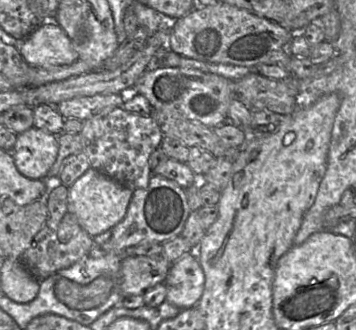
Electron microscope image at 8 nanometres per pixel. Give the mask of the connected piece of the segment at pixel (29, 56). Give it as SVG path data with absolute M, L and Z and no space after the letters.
M45 21L18 45L24 61L32 67L69 65L78 59L71 40L54 21Z

